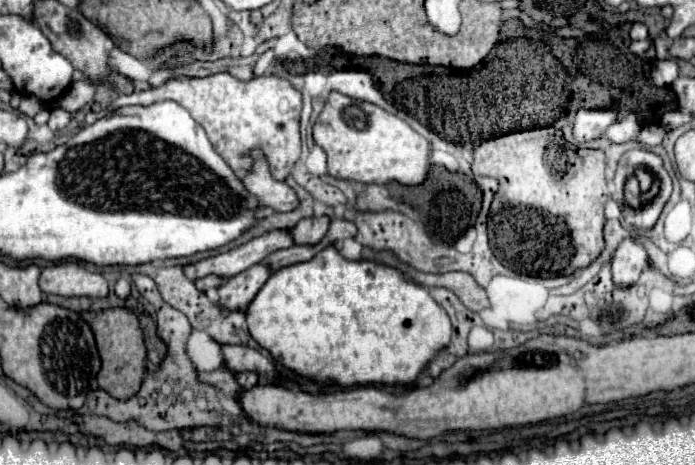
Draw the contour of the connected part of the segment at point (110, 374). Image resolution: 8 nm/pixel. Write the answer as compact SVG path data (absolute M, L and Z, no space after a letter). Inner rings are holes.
M114 308L102 312L84 312L82 318L92 326L98 344L98 354L102 360L98 386L116 400L128 400L136 396L146 372L146 346L142 338L142 328L138 324L138 316L126 308Z

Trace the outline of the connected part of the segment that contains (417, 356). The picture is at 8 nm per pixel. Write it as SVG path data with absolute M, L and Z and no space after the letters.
M326 246L322 248L312 260L302 262L302 264L292 264L286 266L278 272L274 272L268 282L262 286L262 290L256 294L256 298L250 302L248 310L246 310L246 322L248 322L248 330L252 334L252 338L272 354L272 358L276 362L280 362L282 366L286 366L288 370L320 382L320 384L338 384L338 386L354 386L354 384L412 384L418 374L426 368L426 364L442 350L448 346L450 342L450 334L452 334L452 324L450 318L446 314L446 310L442 306L438 306L434 302L434 298L428 294L426 286L420 286L416 282L408 282L402 278L402 274L396 268L388 268L388 266L378 266L370 260L360 260L360 262L352 262L352 260L344 260L338 250L334 246Z

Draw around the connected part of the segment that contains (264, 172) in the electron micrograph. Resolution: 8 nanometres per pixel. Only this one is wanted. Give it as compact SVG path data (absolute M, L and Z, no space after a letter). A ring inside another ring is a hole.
M256 150L254 156L256 156L254 168L242 180L244 186L254 196L258 196L260 206L268 206L268 208L272 208L276 212L292 212L292 210L296 210L298 204L300 204L296 192L286 182L278 182L278 180L274 180L270 176L268 162L262 156L260 150Z

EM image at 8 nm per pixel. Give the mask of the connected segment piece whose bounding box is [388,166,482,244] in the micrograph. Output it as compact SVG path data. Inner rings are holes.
M432 166L426 182L422 182L420 186L402 186L392 182L388 184L388 190L394 200L418 210L426 220L428 232L446 244L456 242L468 228L474 226L482 206L482 190L474 180L470 180L466 174L452 174L440 166Z

